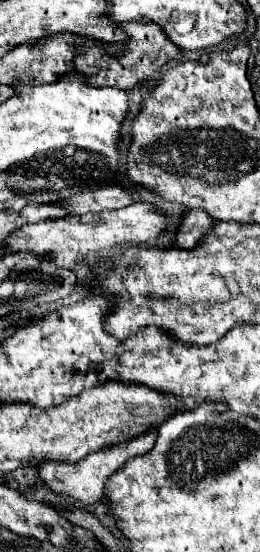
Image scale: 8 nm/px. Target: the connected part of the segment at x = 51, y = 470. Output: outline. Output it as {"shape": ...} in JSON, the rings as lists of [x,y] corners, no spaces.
{"shape":[[[110,447],[104,451],[96,451],[84,459],[80,459],[78,463],[60,463],[60,461],[48,461],[40,465],[40,477],[46,481],[46,485],[56,491],[56,493],[64,493],[70,495],[86,505],[90,503],[100,503],[106,499],[104,495],[104,487],[106,481],[110,479],[110,475],[114,475],[116,471],[120,471],[124,467],[126,461],[122,461],[122,447]]]}

